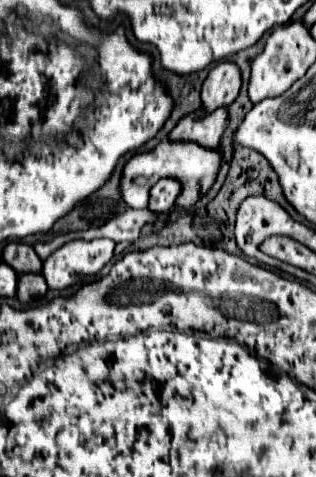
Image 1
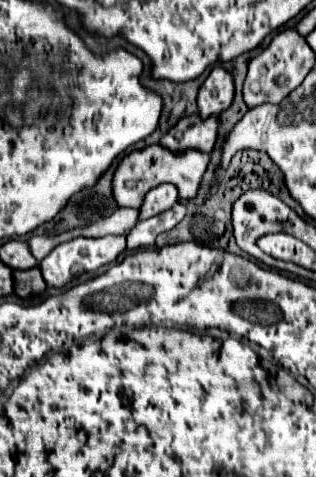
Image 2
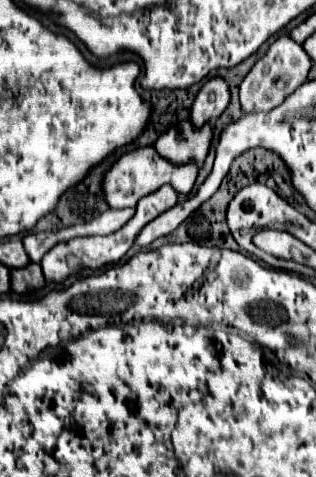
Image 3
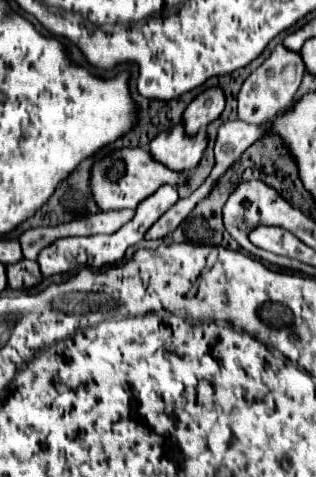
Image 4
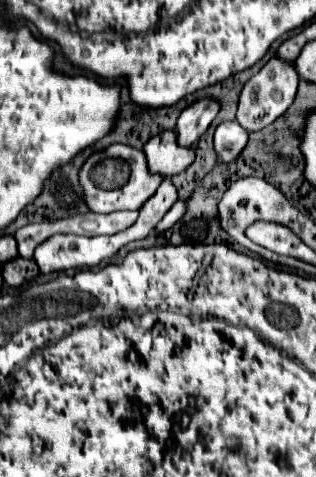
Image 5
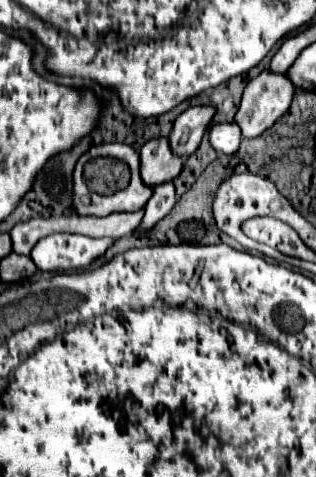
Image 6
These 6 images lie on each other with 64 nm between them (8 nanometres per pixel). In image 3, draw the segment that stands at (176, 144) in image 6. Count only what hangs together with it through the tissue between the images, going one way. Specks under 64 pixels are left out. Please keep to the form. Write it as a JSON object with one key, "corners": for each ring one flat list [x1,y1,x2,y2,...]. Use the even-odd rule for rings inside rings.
{"corners":[[210,78,198,92,192,112,190,112,190,120,198,126,206,124,212,118,218,118,226,106,230,102,230,88,222,78]]}

